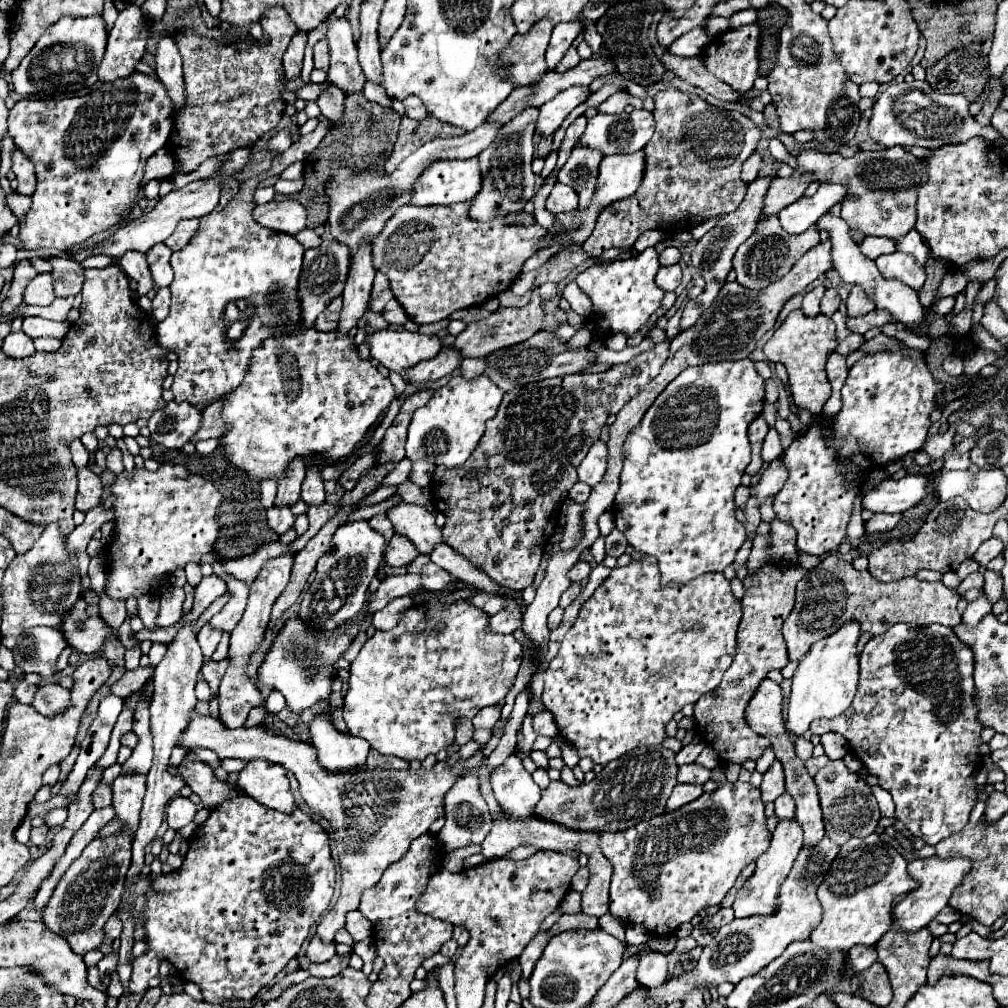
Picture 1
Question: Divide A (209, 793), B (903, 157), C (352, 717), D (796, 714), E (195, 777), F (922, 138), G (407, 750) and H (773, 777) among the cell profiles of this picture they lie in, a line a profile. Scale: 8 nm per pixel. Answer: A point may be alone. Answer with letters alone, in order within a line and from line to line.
A E
B
C G
D
F
H

